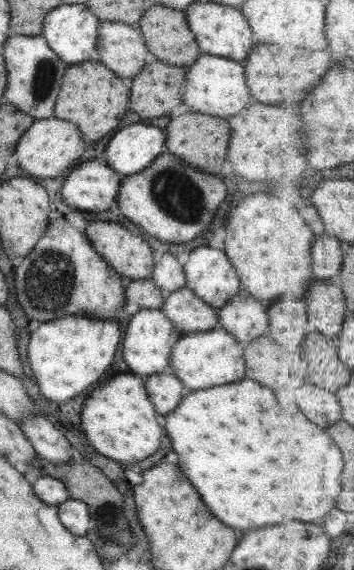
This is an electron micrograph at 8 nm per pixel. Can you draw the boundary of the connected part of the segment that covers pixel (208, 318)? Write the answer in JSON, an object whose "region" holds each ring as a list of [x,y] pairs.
{"region":[[[186,286],[167,293],[160,309],[182,335],[207,331],[217,324],[216,311]]]}

